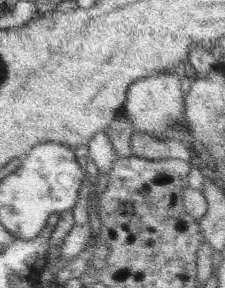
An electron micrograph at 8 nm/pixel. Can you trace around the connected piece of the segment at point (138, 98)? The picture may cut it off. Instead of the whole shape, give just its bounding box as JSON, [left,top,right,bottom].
[122,72,185,135]

